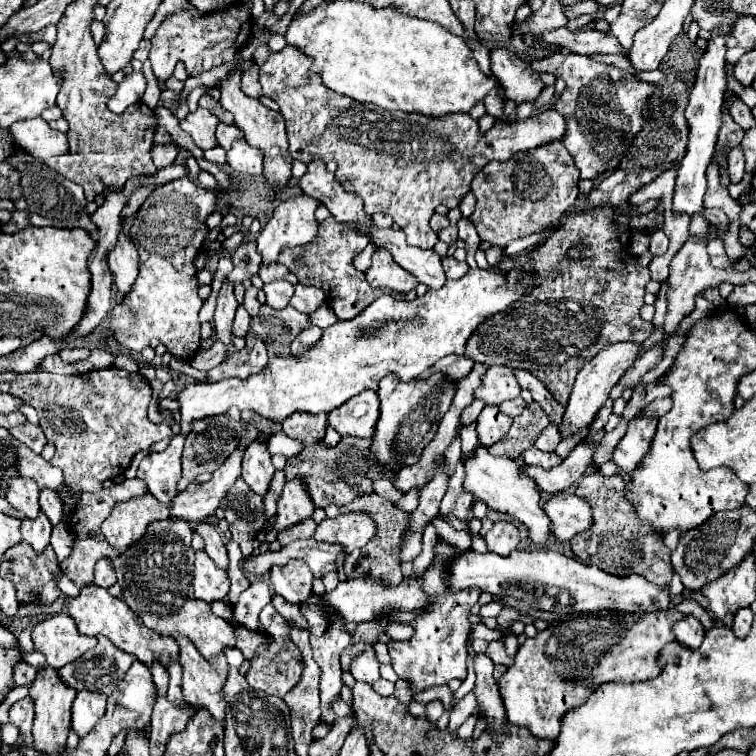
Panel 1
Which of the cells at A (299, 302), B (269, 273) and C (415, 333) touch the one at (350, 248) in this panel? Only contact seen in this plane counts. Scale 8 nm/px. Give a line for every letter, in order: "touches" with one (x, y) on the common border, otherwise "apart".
A: touches (315, 286)
B: touches (288, 270)
C: touches (360, 311)

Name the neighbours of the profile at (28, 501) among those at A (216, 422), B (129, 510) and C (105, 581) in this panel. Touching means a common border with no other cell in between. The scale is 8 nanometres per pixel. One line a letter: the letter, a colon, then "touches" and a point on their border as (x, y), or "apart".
A: apart
B: apart
C: apart

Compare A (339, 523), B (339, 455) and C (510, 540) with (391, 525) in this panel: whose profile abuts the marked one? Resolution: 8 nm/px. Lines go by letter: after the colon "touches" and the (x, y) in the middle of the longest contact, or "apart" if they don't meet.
A: touches (374, 522)
B: touches (356, 498)
C: apart

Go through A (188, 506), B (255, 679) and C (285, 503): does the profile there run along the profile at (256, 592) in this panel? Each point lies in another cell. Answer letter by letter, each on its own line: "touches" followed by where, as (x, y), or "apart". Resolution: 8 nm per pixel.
A: apart
B: touches (260, 613)
C: apart

